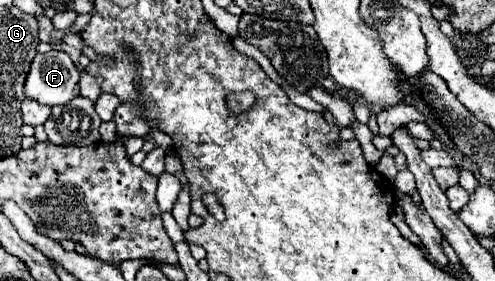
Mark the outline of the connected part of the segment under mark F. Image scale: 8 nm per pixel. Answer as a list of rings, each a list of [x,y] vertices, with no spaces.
[[[64,51],[38,53],[24,89],[40,105],[64,105],[80,95],[80,71]]]

